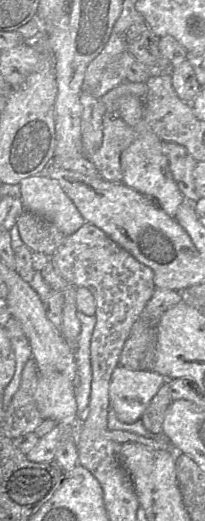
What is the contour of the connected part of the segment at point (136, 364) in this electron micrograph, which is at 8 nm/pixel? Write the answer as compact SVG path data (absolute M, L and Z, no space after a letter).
M155 289L124 344L119 360L120 366L133 370L153 369L161 317L168 309L182 301L178 291Z

